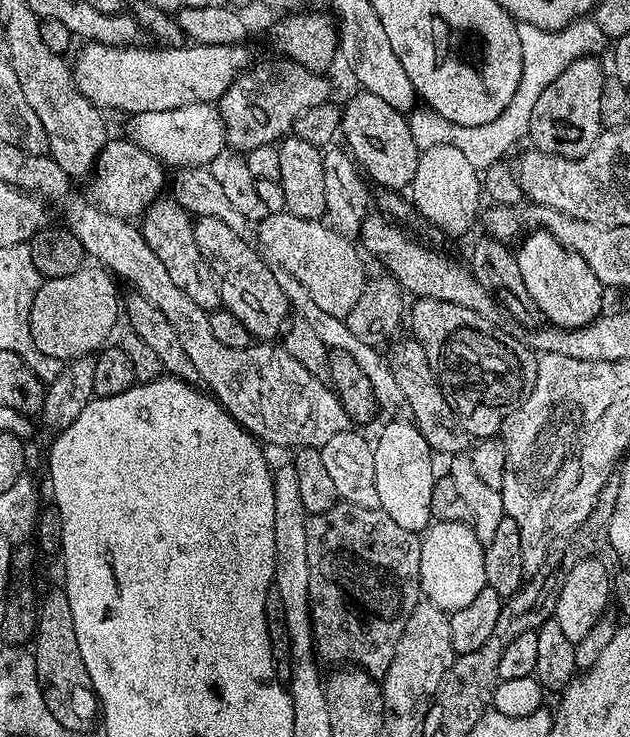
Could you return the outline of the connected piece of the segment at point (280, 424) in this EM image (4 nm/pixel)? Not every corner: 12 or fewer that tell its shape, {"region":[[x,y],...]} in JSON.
{"region":[[72,196],[85,253],[166,314],[199,383],[257,440],[320,449],[349,431],[283,347],[242,350],[170,279],[131,219]]}

